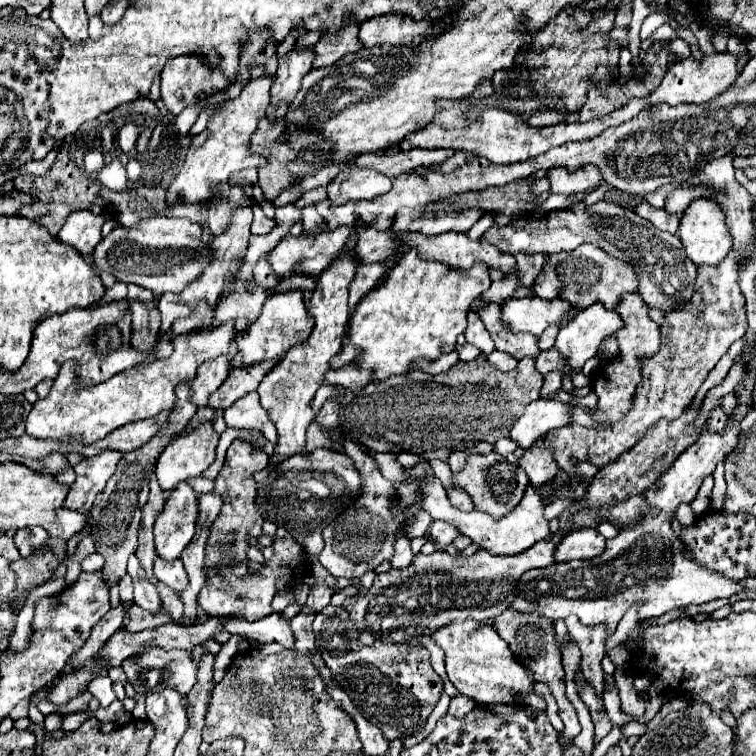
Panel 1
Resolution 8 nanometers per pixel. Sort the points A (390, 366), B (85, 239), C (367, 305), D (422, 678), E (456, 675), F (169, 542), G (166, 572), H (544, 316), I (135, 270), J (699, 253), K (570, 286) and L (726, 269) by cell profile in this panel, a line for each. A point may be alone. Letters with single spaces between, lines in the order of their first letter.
A C
B
D
E
F
G
H
I
J
K
L

